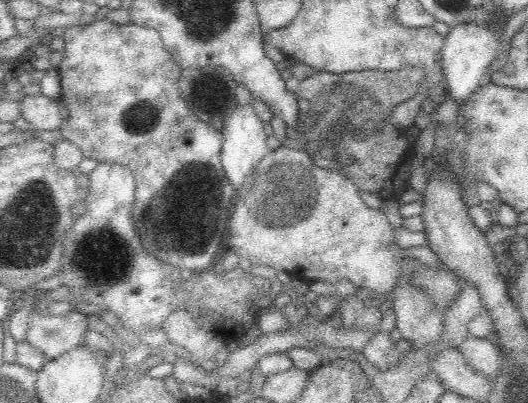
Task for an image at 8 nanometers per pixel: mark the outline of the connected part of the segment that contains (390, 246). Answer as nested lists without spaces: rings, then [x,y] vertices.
[[[280,146],[275,150],[270,150],[254,168],[251,176],[247,178],[247,182],[243,181],[243,188],[239,188],[237,192],[237,200],[235,200],[235,212],[229,218],[229,248],[240,258],[246,258],[251,261],[254,266],[269,266],[277,271],[285,271],[292,278],[298,278],[305,283],[316,280],[329,282],[337,282],[337,280],[351,280],[359,288],[369,290],[369,293],[377,294],[385,298],[386,292],[393,293],[393,288],[399,282],[401,276],[401,260],[403,260],[403,249],[397,244],[394,237],[395,229],[391,228],[391,224],[387,221],[385,214],[380,208],[370,208],[363,202],[359,195],[359,189],[353,185],[343,173],[333,172],[333,170],[323,170],[323,168],[315,168],[315,164],[311,162],[311,156],[305,154],[303,150],[293,150],[293,148],[285,148]]]

